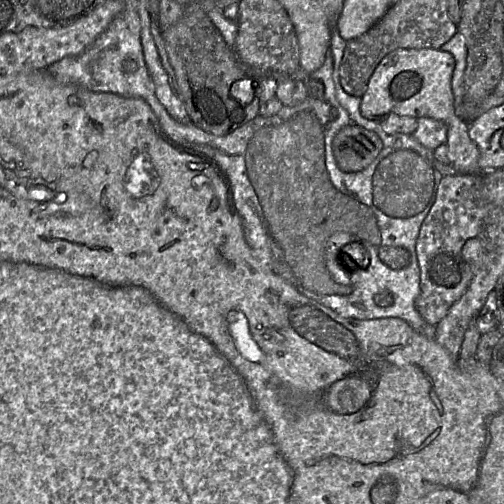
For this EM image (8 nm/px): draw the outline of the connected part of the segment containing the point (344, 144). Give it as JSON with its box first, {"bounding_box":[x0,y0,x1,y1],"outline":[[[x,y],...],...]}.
{"bounding_box":[332,123,383,172],"outline":[[[350,123],[341,128],[332,142],[337,166],[343,172],[359,172],[369,166],[383,148],[373,131]]]}

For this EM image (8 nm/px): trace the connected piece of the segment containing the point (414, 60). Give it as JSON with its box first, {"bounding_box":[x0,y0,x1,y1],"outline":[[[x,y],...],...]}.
{"bounding_box":[361,49,481,174],"outline":[[[397,49],[388,53],[375,68],[368,87],[361,97],[361,115],[381,122],[390,116],[428,117],[447,126],[447,141],[452,166],[458,174],[481,172],[478,167],[479,150],[469,136],[469,124],[459,118],[454,109],[451,79],[455,66],[453,56],[441,49]]]}

